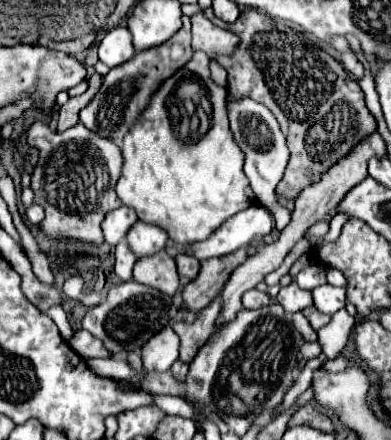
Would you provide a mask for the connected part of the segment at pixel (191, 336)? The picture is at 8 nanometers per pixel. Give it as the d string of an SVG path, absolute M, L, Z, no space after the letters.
M218 294L202 312L198 312L192 324L182 322L182 320L174 324L176 334L180 334L180 360L182 362L190 362L198 354L198 348L202 348L202 344L214 334L220 310L222 310L222 294Z

